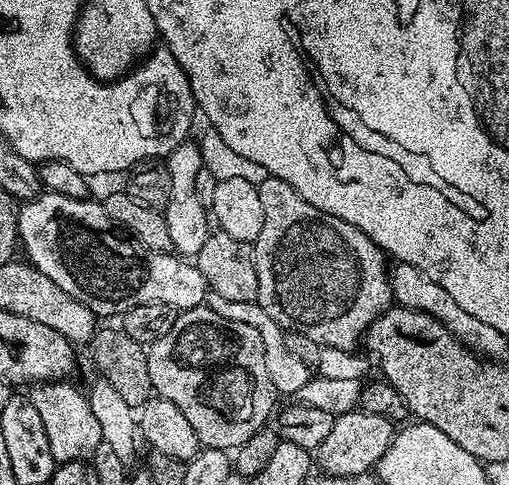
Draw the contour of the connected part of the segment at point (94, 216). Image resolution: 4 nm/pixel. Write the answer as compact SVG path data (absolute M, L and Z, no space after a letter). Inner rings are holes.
M44 191L32 201L23 202L16 215L16 231L27 264L42 271L50 283L58 283L58 287L62 287L62 291L72 299L78 299L78 303L86 303L86 307L90 307L90 311L100 319L112 317L115 313L123 315L142 303L155 301L166 303L177 311L198 309L205 304L210 290L195 263L175 252L159 253L146 247L113 223L99 200L92 200L79 201Z

